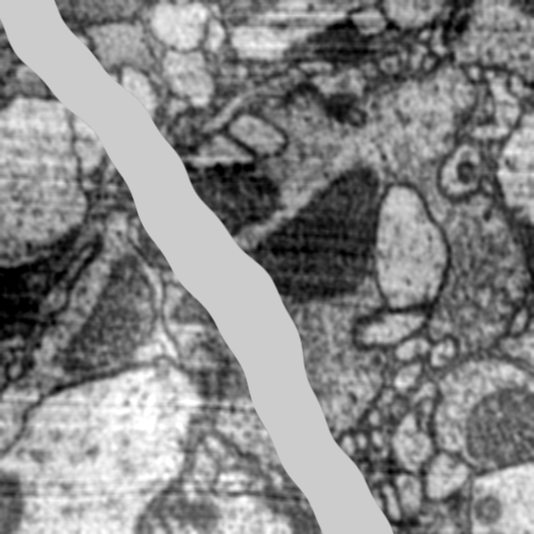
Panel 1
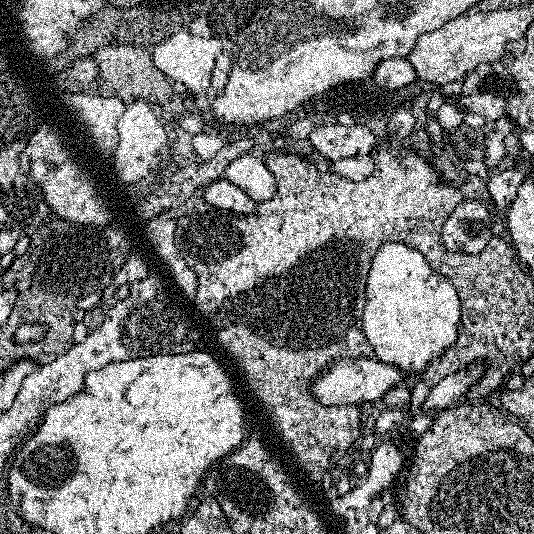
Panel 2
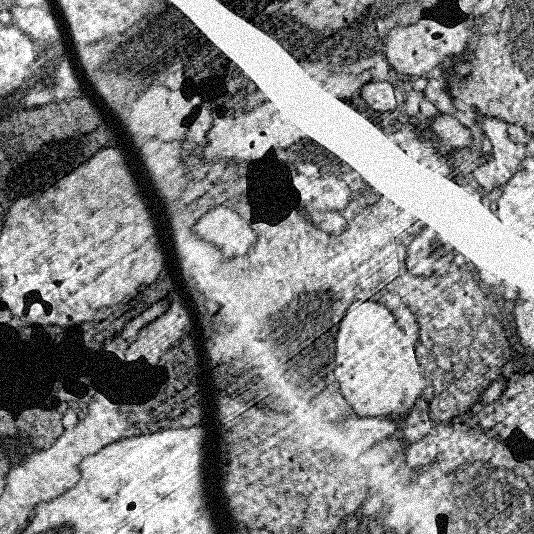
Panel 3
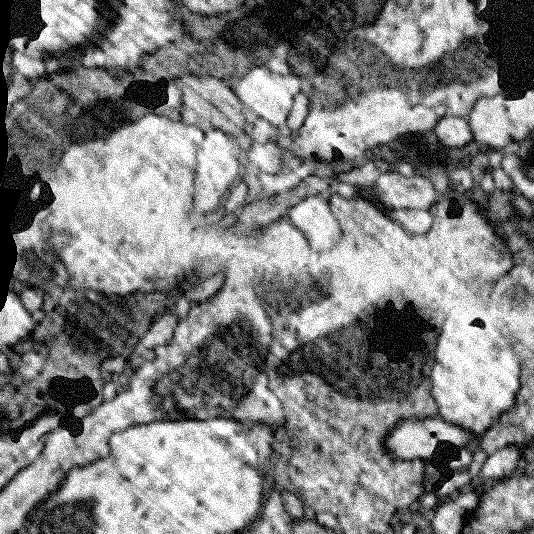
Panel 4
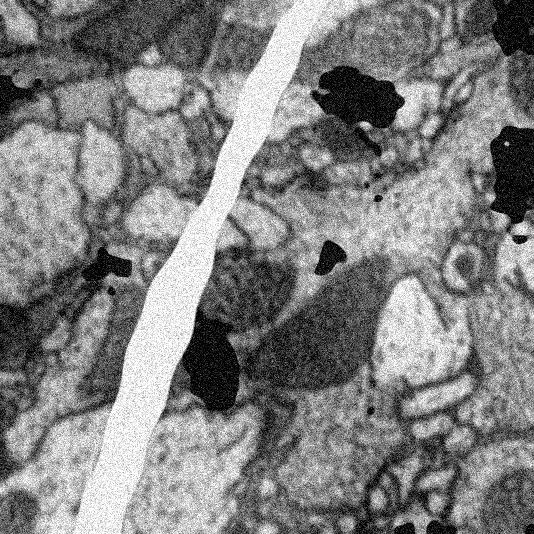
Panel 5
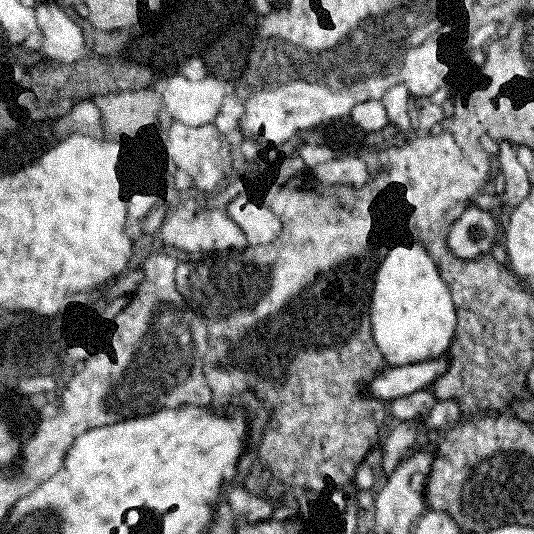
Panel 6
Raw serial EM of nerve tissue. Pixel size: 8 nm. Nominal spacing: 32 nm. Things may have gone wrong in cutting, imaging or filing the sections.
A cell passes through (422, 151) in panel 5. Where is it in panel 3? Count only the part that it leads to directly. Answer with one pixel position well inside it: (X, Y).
(414, 99)

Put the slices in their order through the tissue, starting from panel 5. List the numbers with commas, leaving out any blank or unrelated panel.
5, 6, 1, 3, 4, 2

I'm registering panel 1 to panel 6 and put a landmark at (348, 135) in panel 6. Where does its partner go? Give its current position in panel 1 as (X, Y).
(345, 43)

